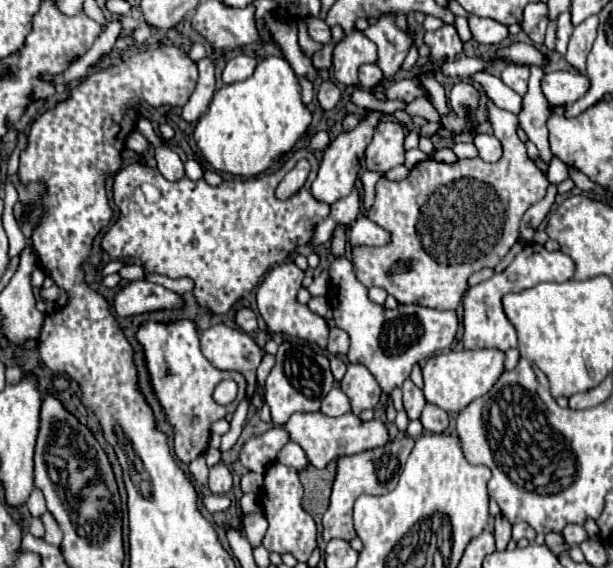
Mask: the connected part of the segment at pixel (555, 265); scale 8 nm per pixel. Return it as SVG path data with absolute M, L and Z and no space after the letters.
M535 242L527 244L501 274L495 274L493 278L489 278L477 286L471 286L465 292L465 296L463 296L463 306L465 306L463 344L465 344L465 348L499 348L503 352L509 348L515 348L517 332L503 312L501 298L509 292L521 292L539 282L567 282L573 278L573 270L575 270L575 264L567 254L547 252L541 244L535 244Z

